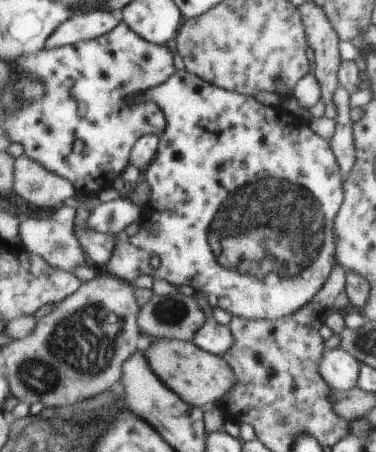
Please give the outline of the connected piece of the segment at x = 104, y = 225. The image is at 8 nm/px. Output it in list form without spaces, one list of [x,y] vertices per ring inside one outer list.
[[[130,197],[107,201],[99,204],[90,212],[87,226],[105,234],[119,234],[129,224],[137,222],[141,216],[141,206],[137,206]]]

